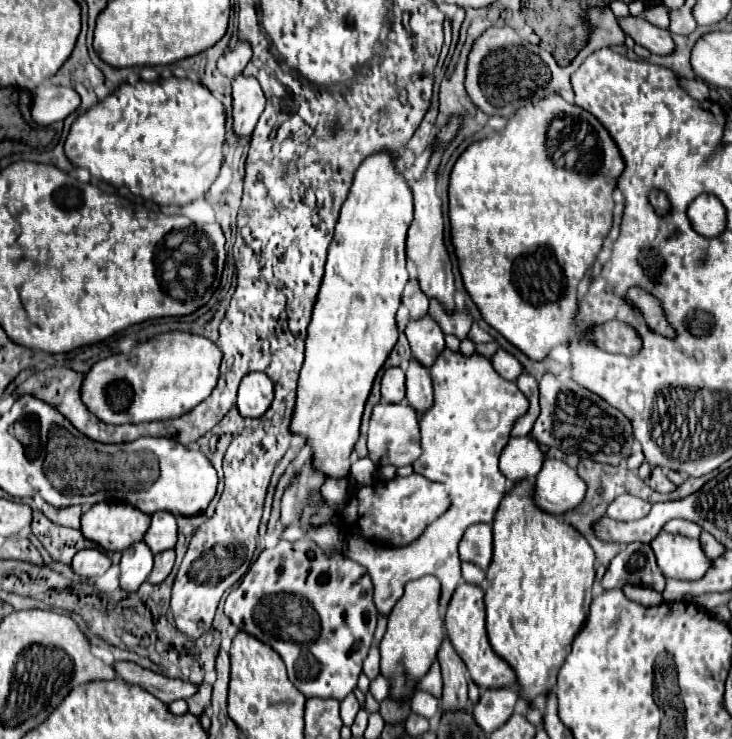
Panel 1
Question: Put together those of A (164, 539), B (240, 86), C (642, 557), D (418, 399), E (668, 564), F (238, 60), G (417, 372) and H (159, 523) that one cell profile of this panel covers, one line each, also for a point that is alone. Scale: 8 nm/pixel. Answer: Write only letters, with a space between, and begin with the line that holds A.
A H
B
C
D G
E
F

